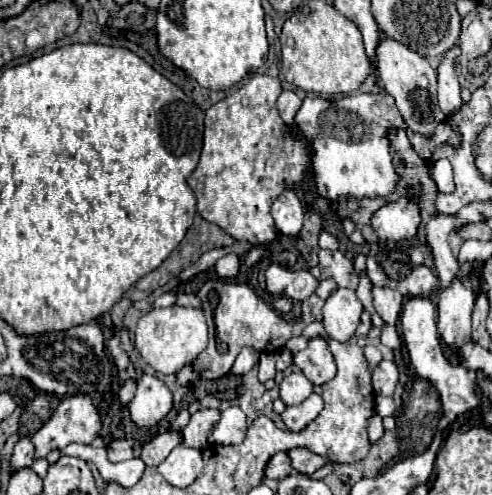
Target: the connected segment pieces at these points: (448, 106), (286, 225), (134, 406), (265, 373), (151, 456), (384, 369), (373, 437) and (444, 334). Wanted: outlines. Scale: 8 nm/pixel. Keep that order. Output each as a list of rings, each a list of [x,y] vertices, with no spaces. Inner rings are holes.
[[[445,59],[439,69],[439,107],[441,111],[451,117],[455,115],[463,101],[461,101],[461,87],[459,87],[459,81],[457,81],[457,75],[455,75],[455,65],[451,59]]]
[[[285,191],[271,207],[271,215],[275,219],[275,225],[279,229],[281,235],[285,237],[295,237],[299,235],[301,227],[303,227],[303,207],[301,201],[297,199],[297,195],[293,191]]]
[[[145,373],[143,379],[137,383],[133,401],[129,403],[129,413],[135,425],[153,427],[171,411],[171,405],[171,391],[157,377]]]
[[[263,351],[259,361],[259,377],[263,377],[263,383],[265,383],[267,379],[273,379],[273,375],[275,375],[275,355]]]
[[[169,431],[159,433],[159,435],[155,435],[149,443],[143,445],[141,459],[143,459],[145,465],[157,467],[157,465],[161,465],[161,463],[167,459],[167,455],[169,455],[177,445],[181,445],[181,435],[173,435],[173,433],[169,433]]]
[[[381,361],[373,369],[373,389],[375,389],[375,393],[385,395],[385,397],[393,397],[397,379],[399,379],[397,365],[393,361]]]
[[[375,413],[369,419],[369,441],[377,443],[381,439],[381,435],[383,435],[383,423],[381,423],[381,417]]]
[[[453,279],[449,287],[439,291],[439,319],[437,329],[441,339],[451,349],[461,349],[465,343],[471,343],[471,311],[475,303],[473,291],[463,291],[461,279]]]

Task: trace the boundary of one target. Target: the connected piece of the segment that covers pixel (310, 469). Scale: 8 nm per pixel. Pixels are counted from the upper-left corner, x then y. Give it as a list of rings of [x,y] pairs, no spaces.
[[[297,447],[297,449],[291,449],[289,451],[289,457],[291,457],[291,465],[295,467],[295,471],[299,473],[315,473],[317,469],[321,469],[323,465],[329,463],[329,459],[325,459],[323,455],[317,455],[305,447]]]

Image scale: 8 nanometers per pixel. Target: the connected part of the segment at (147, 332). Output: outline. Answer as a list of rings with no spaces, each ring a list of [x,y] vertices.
[[[167,307],[167,309],[151,309],[143,315],[135,329],[135,349],[155,371],[173,375],[183,365],[193,363],[197,355],[207,347],[207,323],[201,309],[193,307]]]

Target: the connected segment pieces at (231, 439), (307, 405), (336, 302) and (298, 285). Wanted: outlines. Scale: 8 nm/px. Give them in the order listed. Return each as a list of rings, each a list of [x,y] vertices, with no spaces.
[[[229,407],[221,413],[219,423],[215,425],[213,433],[209,435],[209,443],[219,443],[219,445],[237,445],[245,439],[247,423],[245,423],[245,413],[239,407]]]
[[[313,393],[303,403],[293,405],[293,407],[287,407],[281,413],[281,419],[287,425],[287,429],[301,431],[303,427],[307,427],[321,413],[321,409],[323,409],[323,399],[321,399],[321,395]]]
[[[337,289],[323,305],[323,323],[331,339],[347,343],[363,313],[363,303],[357,299],[353,289]]]
[[[271,263],[265,271],[267,291],[275,297],[289,297],[293,301],[305,301],[311,297],[319,285],[319,281],[309,271],[289,271]]]

